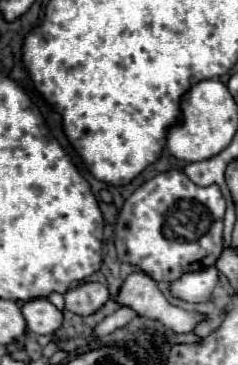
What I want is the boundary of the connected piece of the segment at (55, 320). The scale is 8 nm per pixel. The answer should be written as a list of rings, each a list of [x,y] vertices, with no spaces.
[[[36,298],[26,302],[22,306],[22,314],[26,320],[26,328],[34,334],[50,336],[62,324],[62,312],[48,298]]]

